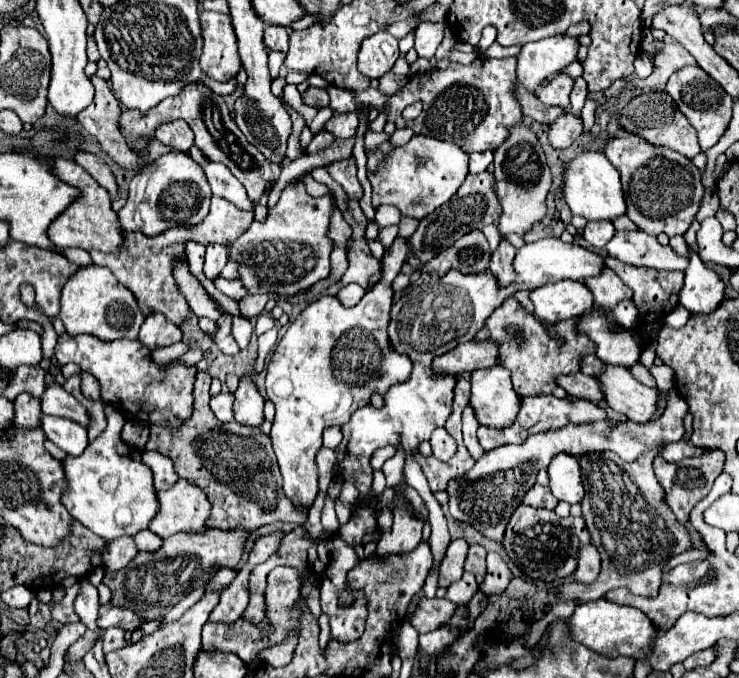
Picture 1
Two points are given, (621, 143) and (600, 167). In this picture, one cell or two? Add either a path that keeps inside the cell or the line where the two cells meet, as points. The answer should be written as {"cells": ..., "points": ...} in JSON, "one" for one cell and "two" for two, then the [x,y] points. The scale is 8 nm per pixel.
{"cells":"two","points":[[603,152],[604,156],[612,163],[612,166],[614,166],[614,168],[616,168],[616,170],[619,172],[625,200],[625,215]]}

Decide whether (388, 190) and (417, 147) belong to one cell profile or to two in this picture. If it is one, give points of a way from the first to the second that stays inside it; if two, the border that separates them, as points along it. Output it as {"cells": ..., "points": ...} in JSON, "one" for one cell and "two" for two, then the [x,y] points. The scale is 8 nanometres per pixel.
{"cells":"one","points":[[403,167]]}

